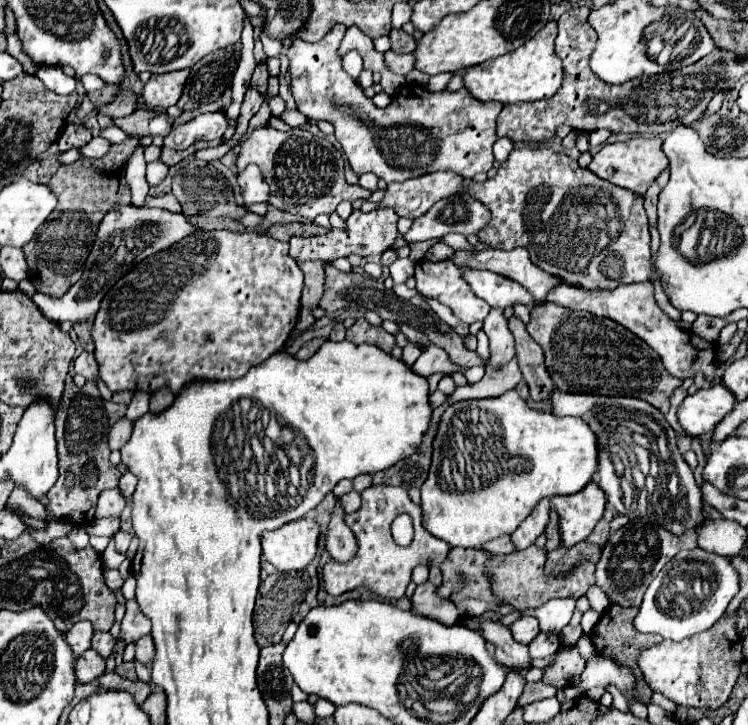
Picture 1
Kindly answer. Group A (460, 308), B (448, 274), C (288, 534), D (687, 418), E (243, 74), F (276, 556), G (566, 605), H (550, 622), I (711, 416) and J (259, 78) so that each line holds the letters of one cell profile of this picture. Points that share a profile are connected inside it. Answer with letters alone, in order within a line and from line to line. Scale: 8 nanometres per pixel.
A B
C F
D I
E
G H
J

